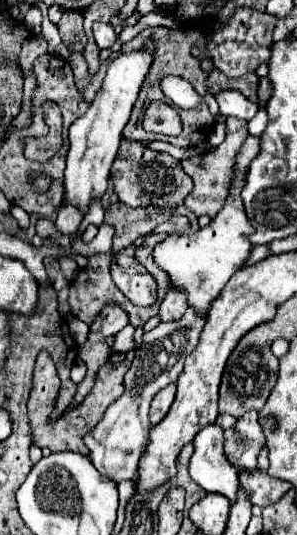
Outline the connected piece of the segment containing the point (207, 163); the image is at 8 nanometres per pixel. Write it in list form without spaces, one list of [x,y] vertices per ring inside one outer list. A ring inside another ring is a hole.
[[[228,117],[228,133],[222,145],[214,147],[210,153],[200,155],[200,157],[190,157],[186,161],[180,161],[182,169],[192,177],[194,181],[194,189],[192,193],[184,199],[184,205],[196,213],[196,215],[208,215],[208,217],[216,217],[216,213],[222,209],[226,197],[228,197],[228,185],[230,185],[230,177],[232,177],[232,165],[236,159],[236,153],[240,151],[240,145],[244,143],[244,137],[248,137],[248,125],[236,117]]]

